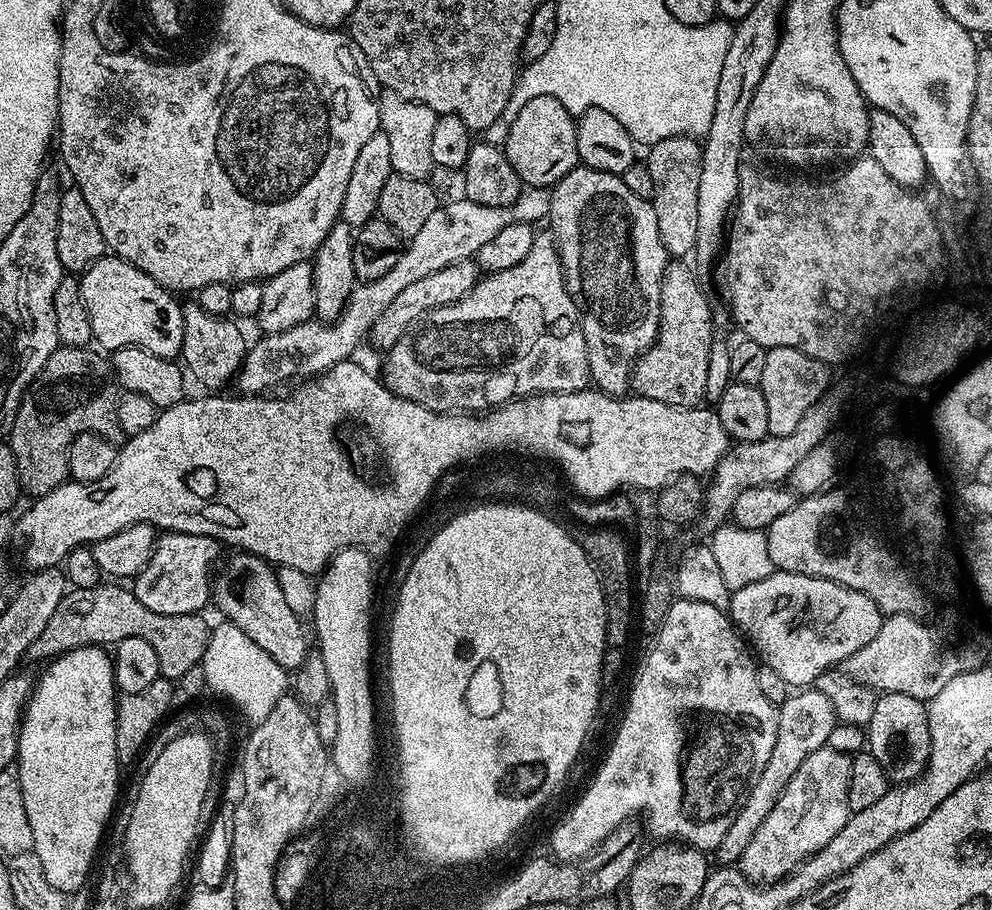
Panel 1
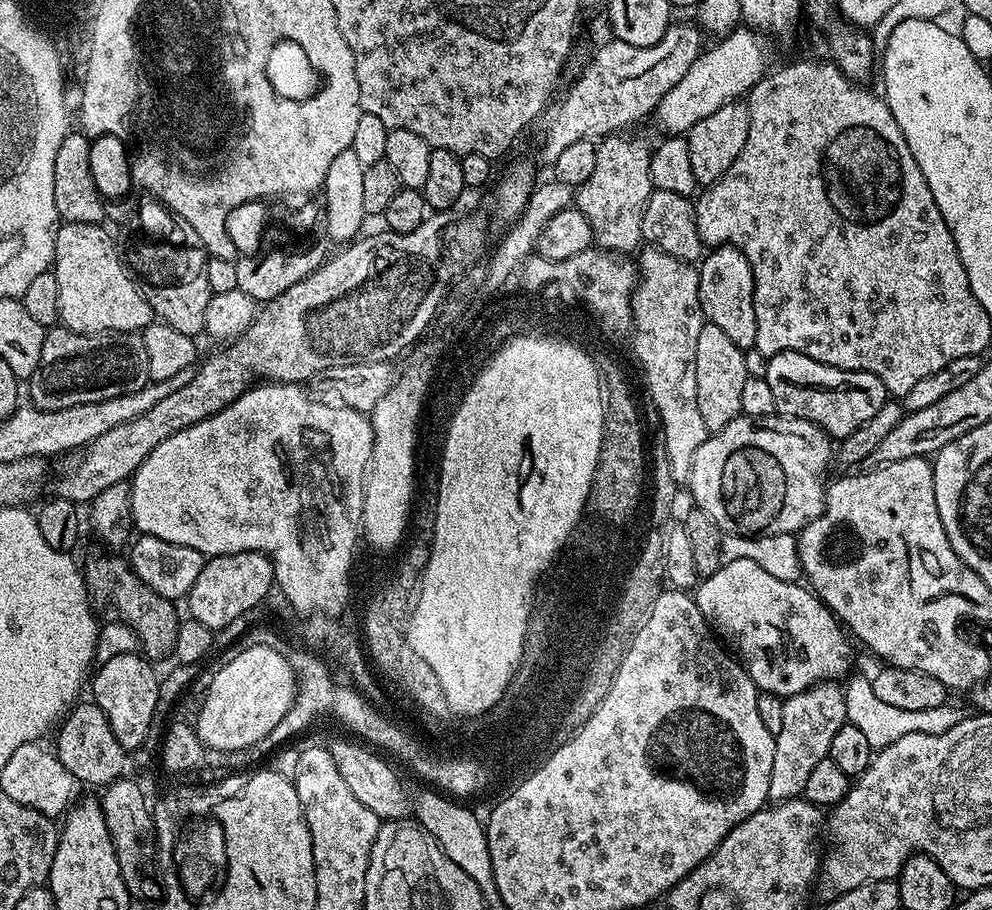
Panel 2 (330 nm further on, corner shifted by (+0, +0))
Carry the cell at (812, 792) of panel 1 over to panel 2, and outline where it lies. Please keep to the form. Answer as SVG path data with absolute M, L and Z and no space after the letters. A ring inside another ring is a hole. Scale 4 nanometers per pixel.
M821 682L784 700L782 730L776 737L774 766L770 769L769 801L795 800L803 793L807 779L818 762L828 759L830 738L846 723L844 688L836 682Z

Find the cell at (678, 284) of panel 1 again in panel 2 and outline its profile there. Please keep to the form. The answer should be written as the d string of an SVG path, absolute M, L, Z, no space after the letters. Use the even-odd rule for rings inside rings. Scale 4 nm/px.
M704 323L698 333L698 350L694 353L694 358L698 378L698 410L709 433L721 432L741 415L742 390L746 390L749 377L744 354L745 349L734 346L734 342L730 342L730 337L719 326Z

